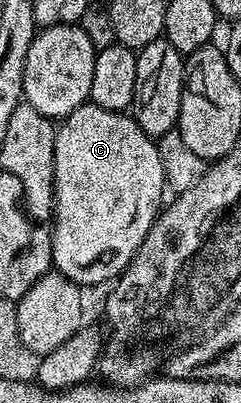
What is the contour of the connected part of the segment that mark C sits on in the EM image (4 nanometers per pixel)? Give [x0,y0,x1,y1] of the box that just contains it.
[52,104,167,287]

